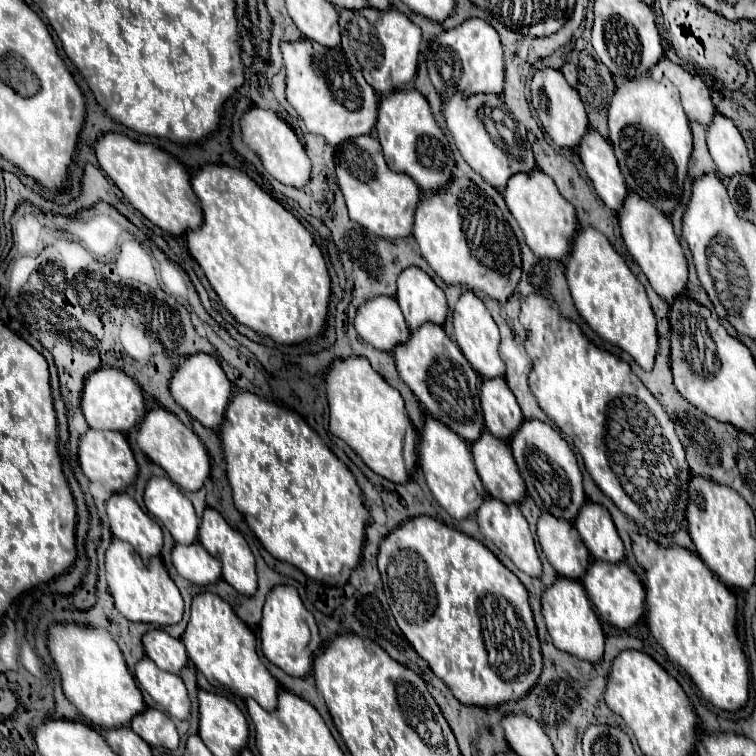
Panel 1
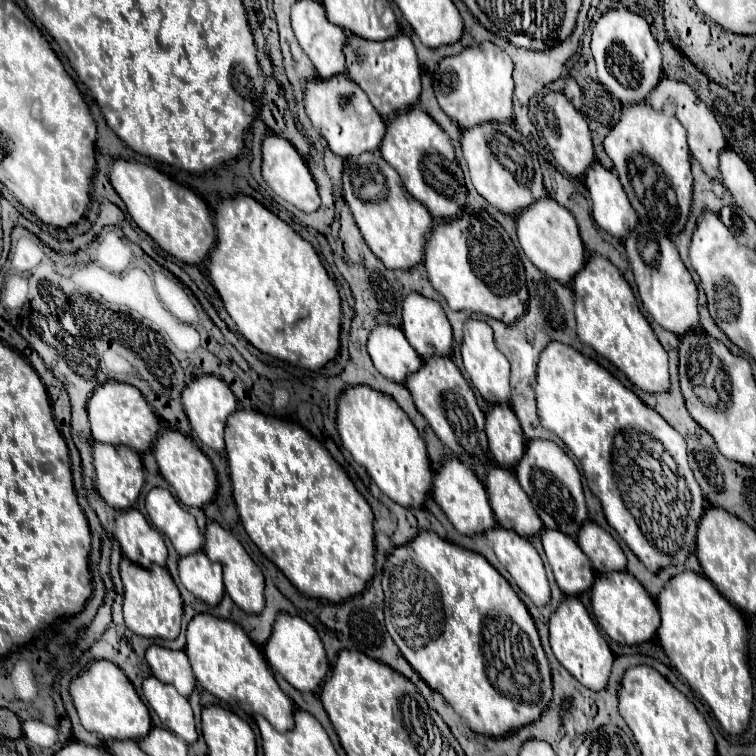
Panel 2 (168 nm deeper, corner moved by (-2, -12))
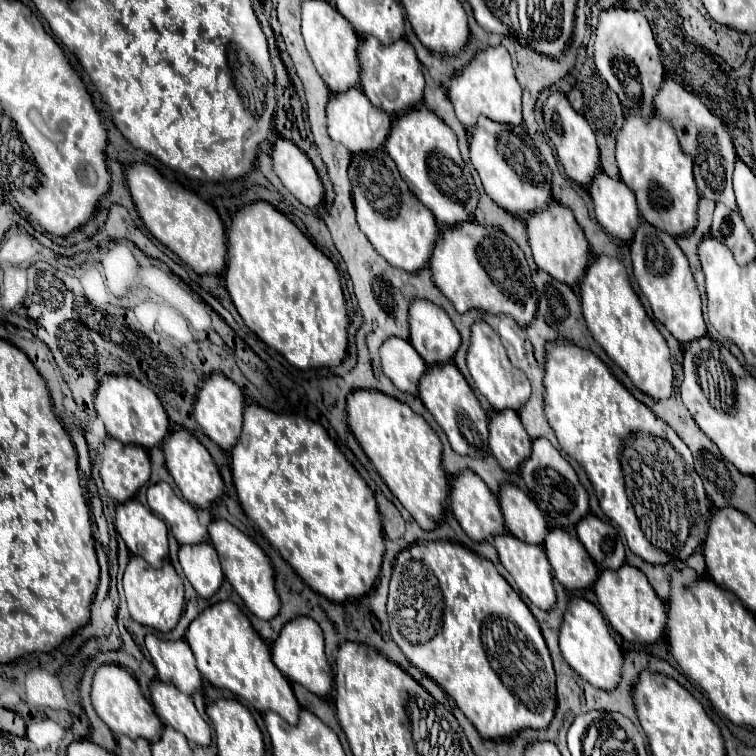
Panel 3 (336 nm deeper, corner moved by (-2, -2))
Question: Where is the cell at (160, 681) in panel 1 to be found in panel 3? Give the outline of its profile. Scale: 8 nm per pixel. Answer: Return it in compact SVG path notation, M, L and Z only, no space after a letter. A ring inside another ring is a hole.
M154 680L150 684L150 696L156 714L162 718L166 726L172 726L180 734L184 734L192 744L210 746L210 726L194 708L190 696L182 694L174 684L166 684L160 680Z

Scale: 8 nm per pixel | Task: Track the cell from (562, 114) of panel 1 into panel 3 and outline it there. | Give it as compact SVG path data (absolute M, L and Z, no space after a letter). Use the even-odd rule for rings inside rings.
M554 92L548 96L546 104L544 104L544 124L546 124L546 132L550 136L550 142L556 148L556 154L564 166L564 172L570 180L574 180L576 184L580 184L582 188L588 188L592 178L600 172L600 150L596 144L596 136L590 128L590 124L586 122L586 118L576 112L568 98L560 92Z

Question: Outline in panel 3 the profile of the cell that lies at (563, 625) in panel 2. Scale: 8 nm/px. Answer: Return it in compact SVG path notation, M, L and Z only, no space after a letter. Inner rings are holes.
M574 598L568 602L564 620L560 626L560 650L564 660L572 670L576 670L586 682L600 690L614 690L622 676L622 650L616 644L612 630L608 628L600 610L584 598Z

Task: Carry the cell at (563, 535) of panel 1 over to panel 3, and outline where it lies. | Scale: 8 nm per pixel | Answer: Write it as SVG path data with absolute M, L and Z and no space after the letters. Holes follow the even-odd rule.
M548 530L544 550L556 580L566 590L584 590L596 582L598 568L576 536L564 530Z

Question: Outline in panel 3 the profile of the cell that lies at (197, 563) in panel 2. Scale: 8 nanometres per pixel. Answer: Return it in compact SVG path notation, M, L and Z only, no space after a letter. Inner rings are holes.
M208 542L180 546L180 564L184 576L202 598L210 598L224 582L224 572L220 568L218 554Z

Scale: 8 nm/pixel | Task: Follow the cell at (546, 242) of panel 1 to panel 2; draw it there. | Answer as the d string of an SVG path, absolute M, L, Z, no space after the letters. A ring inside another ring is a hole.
M542 196L536 204L516 214L516 228L518 228L518 240L536 268L540 268L550 278L562 284L574 280L576 272L584 266L584 244L578 232L576 218L568 208L560 206L550 196Z

